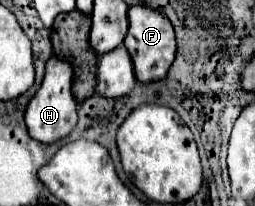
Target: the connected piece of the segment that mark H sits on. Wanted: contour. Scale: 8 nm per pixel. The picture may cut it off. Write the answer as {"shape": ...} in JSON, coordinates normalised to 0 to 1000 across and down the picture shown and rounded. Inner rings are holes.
{"shape":[[[200,272],[176,330],[176,379],[145,456],[122,476],[106,534],[98,534],[98,602],[114,631],[114,660],[137,670],[145,689],[200,699],[239,670],[255,670],[302,602],[302,495],[278,456],[278,379],[286,379],[286,330],[271,301],[231,291],[224,272]]]}

